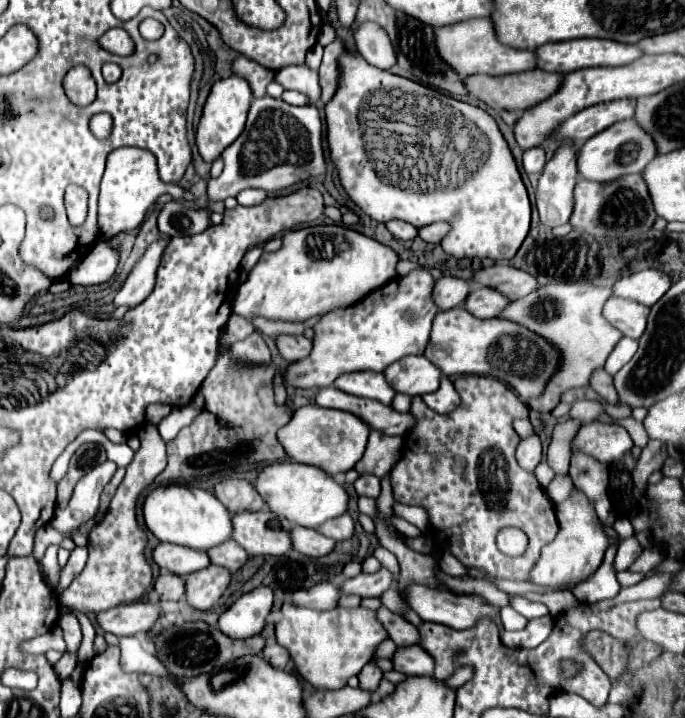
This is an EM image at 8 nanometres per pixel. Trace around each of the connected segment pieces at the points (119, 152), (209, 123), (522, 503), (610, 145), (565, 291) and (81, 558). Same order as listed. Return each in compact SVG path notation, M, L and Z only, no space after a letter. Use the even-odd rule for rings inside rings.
M138 147L114 149L106 159L106 171L100 185L100 201L98 201L98 221L100 233L104 237L112 237L118 233L130 233L146 217L148 207L162 195L169 193L174 200L181 201L184 189L177 184L166 184L160 181L156 171L156 157Z
M230 75L228 79L214 83L214 87L206 99L202 119L196 129L196 145L198 145L198 151L204 161L218 159L220 153L242 133L250 103L252 103L252 89L244 77Z
M462 375L454 381L454 387L460 393L462 403L456 411L446 415L430 411L420 397L414 397L410 413L416 417L416 425L412 433L404 435L402 457L390 473L394 499L404 505L426 509L430 527L436 533L434 537L442 541L436 545L448 549L464 567L484 571L484 581L530 581L530 571L536 565L542 547L552 543L558 533L558 521L554 513L554 503L546 497L534 473L522 469L514 457L520 437L516 435L512 421L514 417L528 417L528 407L512 393L512 389L492 377ZM504 527L516 527L528 535L528 549L524 551L524 555L510 557L498 551L496 535Z
M620 121L612 127L600 131L600 135L594 135L576 151L576 167L578 177L584 177L588 181L614 181L628 173L640 173L652 159L656 157L656 147L650 135L644 135L640 127L636 127L636 121Z
M556 283L544 285L538 291L530 293L524 299L512 301L500 317L516 321L530 331L552 341L562 353L562 365L556 373L556 379L550 379L548 389L540 399L530 399L528 405L536 411L552 411L560 395L572 387L588 385L588 379L594 369L602 367L614 345L622 339L622 333L604 319L604 303L612 297L610 287L600 287L592 283Z
M76 547L76 549L70 553L70 559L68 559L66 567L64 567L62 573L60 573L60 585L58 585L56 593L58 593L58 591L64 591L64 589L72 583L72 579L84 569L86 559L88 559L88 549L86 549L86 547Z

